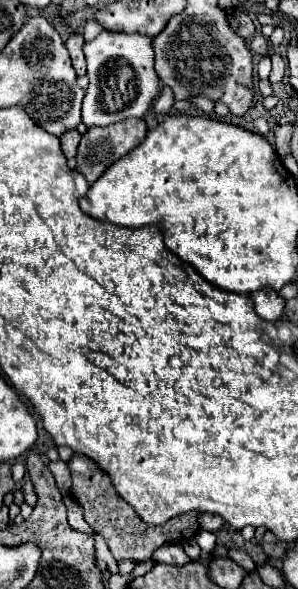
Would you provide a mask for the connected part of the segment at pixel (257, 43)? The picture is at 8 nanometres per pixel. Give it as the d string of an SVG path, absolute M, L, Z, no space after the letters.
M257 34L254 36L250 44L250 48L253 53L264 56L267 54L269 48L268 39L261 34Z

